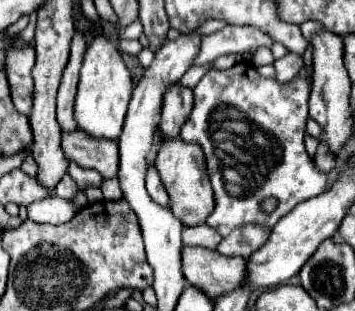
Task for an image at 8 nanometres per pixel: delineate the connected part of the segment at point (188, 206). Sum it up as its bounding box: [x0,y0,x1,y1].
[156,139,214,225]

